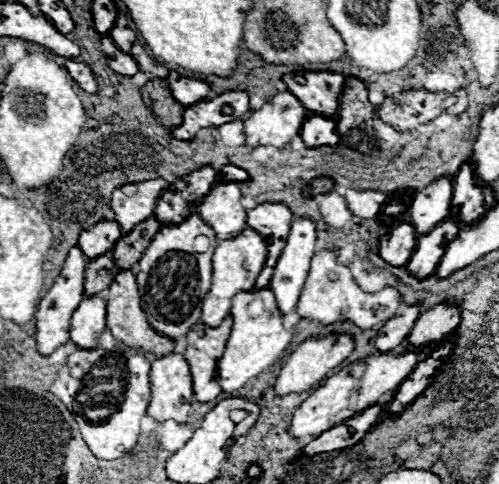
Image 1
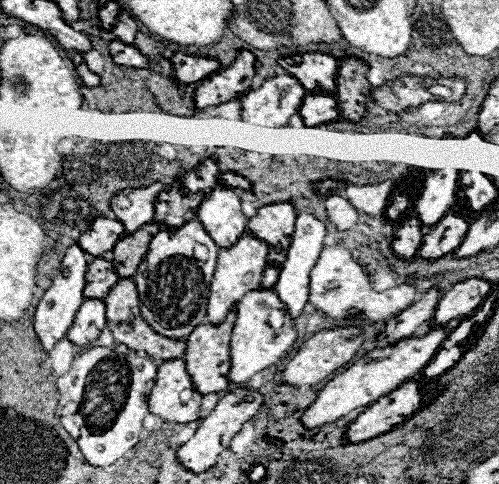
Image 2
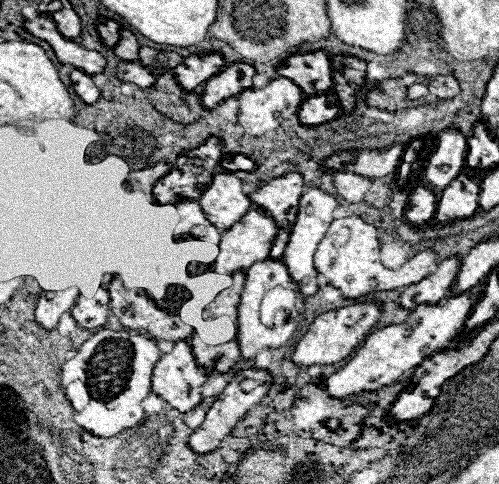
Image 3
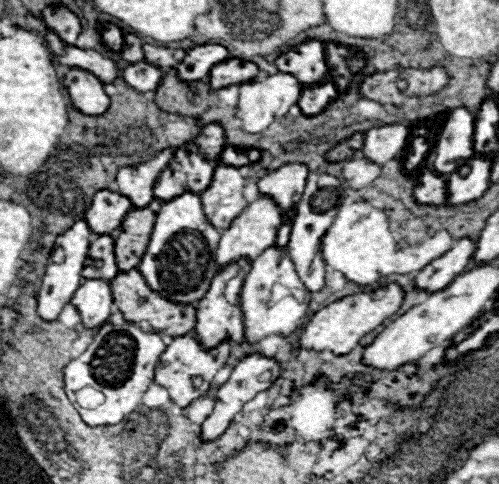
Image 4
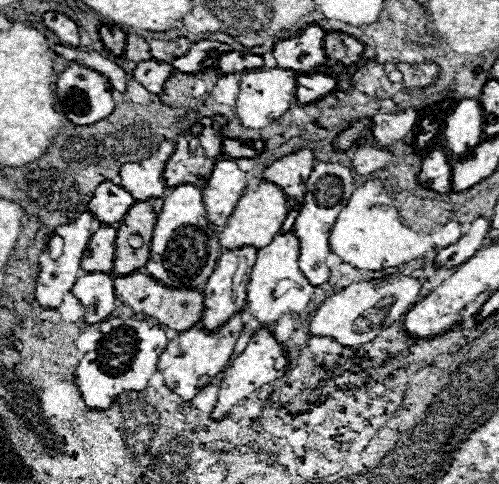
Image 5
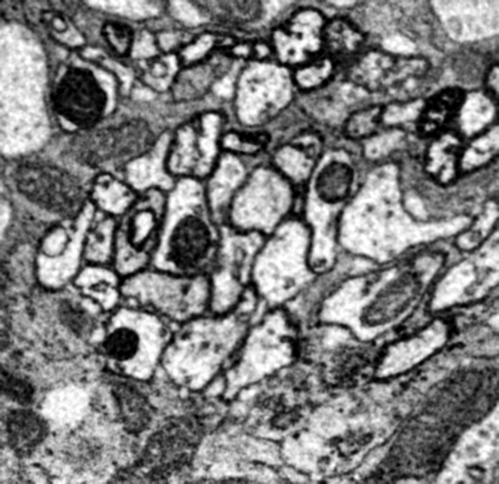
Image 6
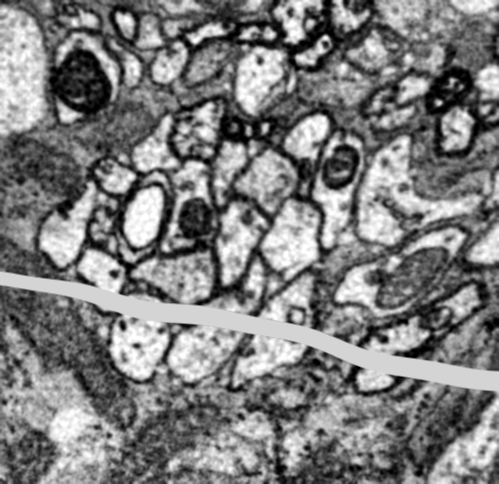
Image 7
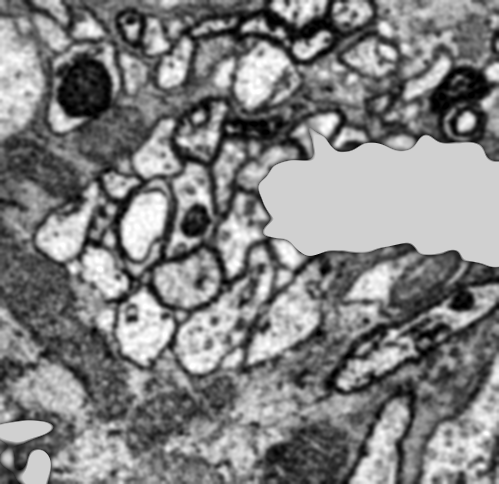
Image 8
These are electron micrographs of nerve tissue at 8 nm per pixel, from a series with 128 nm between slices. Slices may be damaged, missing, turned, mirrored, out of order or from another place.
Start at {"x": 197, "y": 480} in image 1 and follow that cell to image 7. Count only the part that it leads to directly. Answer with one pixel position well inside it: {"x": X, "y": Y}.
{"x": 269, "y": 350}

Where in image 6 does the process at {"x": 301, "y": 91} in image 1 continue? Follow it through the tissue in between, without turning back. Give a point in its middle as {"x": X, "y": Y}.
{"x": 299, "y": 43}

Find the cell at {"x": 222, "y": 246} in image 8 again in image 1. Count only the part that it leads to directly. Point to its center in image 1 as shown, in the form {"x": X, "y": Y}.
{"x": 205, "y": 346}

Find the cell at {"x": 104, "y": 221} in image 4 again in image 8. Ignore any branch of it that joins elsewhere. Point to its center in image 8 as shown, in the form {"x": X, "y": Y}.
{"x": 118, "y": 187}

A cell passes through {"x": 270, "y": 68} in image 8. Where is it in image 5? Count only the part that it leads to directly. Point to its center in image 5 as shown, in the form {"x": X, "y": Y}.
{"x": 265, "y": 94}

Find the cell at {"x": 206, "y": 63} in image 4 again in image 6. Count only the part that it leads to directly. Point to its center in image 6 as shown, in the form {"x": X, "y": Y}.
{"x": 206, "y": 44}

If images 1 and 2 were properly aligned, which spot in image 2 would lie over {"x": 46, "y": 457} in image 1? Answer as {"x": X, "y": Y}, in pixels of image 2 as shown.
{"x": 43, "y": 481}

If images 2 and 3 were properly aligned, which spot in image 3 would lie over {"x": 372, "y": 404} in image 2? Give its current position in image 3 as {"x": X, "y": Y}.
{"x": 372, "y": 400}

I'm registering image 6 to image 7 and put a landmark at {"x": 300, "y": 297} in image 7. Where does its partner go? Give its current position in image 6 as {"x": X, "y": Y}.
{"x": 299, "y": 305}

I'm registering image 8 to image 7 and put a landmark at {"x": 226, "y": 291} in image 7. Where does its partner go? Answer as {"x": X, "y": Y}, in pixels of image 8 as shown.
{"x": 225, "y": 300}

